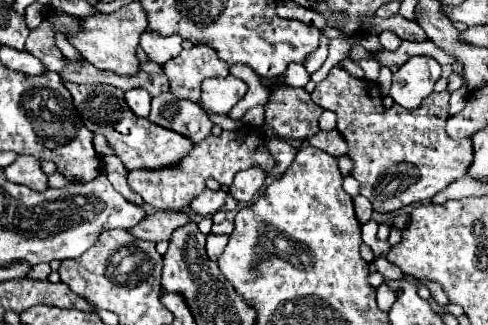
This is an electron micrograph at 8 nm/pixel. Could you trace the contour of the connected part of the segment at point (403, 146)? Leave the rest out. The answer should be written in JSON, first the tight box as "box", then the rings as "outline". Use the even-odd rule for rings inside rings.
{"box":[312,67,472,213],"outline":[[[334,67],[328,73],[328,77],[316,85],[312,93],[312,101],[316,105],[336,113],[338,117],[336,129],[348,143],[346,155],[354,163],[352,177],[360,183],[360,195],[364,195],[372,203],[372,209],[378,213],[392,213],[410,203],[432,199],[446,185],[466,175],[466,169],[472,163],[472,141],[470,139],[454,141],[446,135],[444,123],[448,119],[448,97],[450,97],[448,91],[430,93],[430,97],[426,97],[426,101],[422,101],[418,109],[410,111],[400,105],[394,105],[392,109],[384,109],[376,83],[366,79],[356,79],[342,67]]]}

